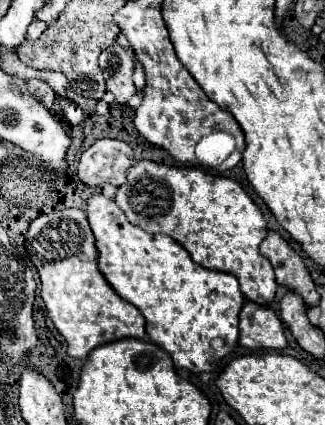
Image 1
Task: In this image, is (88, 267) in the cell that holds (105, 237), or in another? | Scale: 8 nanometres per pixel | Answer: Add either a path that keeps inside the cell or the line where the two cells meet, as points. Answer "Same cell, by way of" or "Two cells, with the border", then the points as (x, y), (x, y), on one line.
Two cells, with the border (85, 209), (90, 228), (94, 233), (96, 248), (98, 249), (100, 272), (108, 280), (110, 286), (125, 301), (130, 303)

